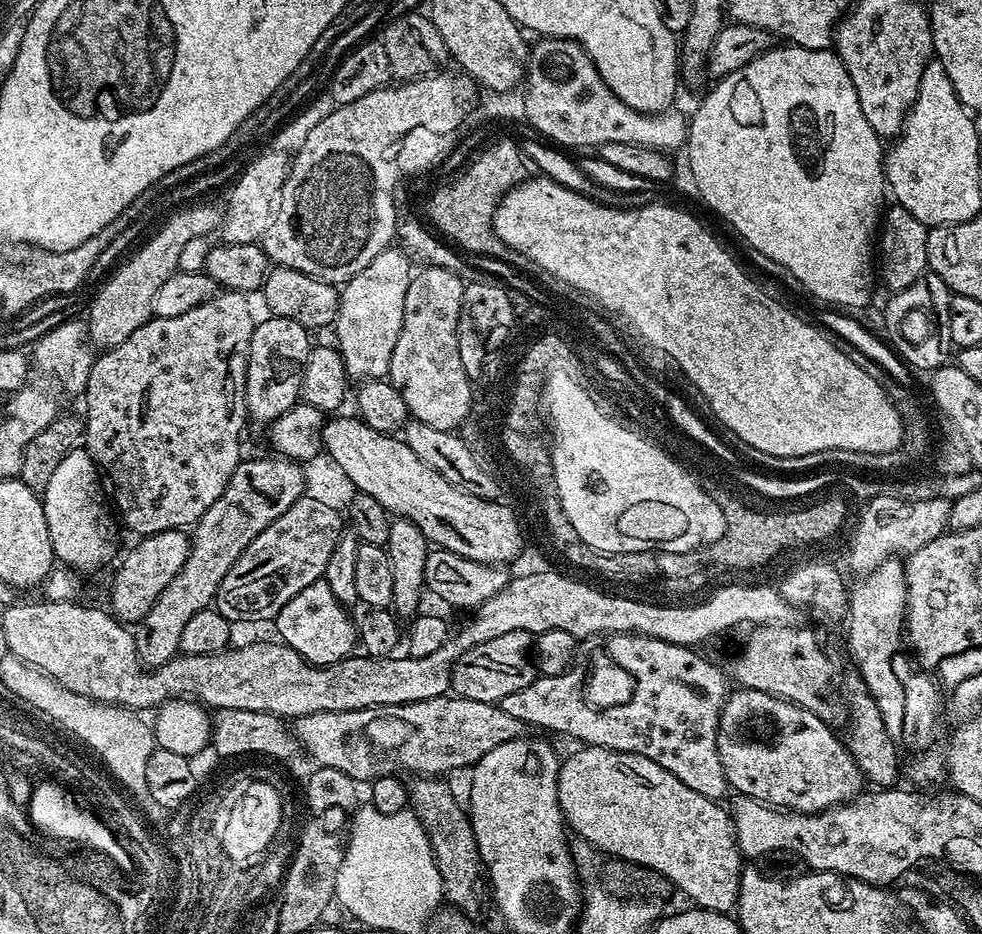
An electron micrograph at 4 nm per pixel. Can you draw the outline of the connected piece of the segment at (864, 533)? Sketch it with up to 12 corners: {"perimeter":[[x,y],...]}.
{"perimeter":[[868,500],[852,532],[856,574],[945,535],[952,501]]}

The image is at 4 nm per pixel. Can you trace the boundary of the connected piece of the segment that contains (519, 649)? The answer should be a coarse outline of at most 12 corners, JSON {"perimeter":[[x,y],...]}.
{"perimeter":[[533,633],[466,650],[451,691],[500,704],[537,675]]}

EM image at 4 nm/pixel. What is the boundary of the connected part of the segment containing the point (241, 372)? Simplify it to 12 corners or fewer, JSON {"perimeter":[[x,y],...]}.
{"perimeter":[[249,297],[93,359],[83,447],[137,537],[240,465]]}

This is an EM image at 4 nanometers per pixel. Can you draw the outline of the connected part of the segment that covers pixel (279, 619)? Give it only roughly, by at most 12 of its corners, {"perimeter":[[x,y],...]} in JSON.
{"perimeter":[[327,580],[274,617],[277,637],[311,664],[358,648],[358,624]]}

